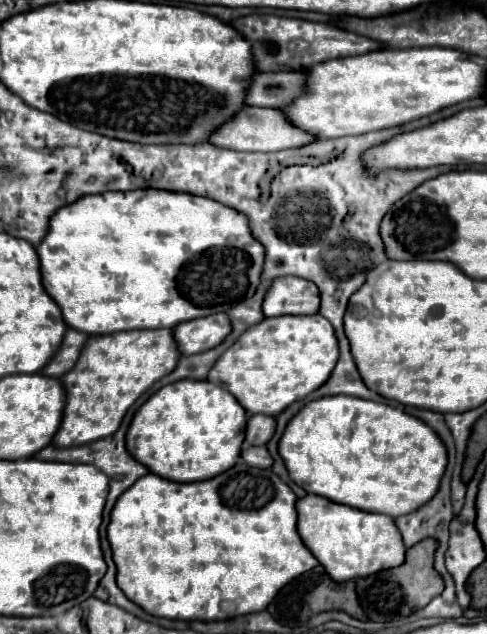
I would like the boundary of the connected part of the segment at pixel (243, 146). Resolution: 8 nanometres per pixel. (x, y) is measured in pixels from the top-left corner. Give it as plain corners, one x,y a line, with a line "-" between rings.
246,107
238,117
222,125
210,141
218,147
234,149
234,151
262,151
262,153
272,153
272,151
284,151
284,149
296,149
302,145
314,143
318,137
304,133
304,129
298,129
296,125
290,125
286,121
286,115
278,109
262,109
262,107

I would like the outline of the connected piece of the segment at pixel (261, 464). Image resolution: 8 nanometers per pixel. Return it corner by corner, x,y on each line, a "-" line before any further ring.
248,447
242,451
242,459
246,465
254,465
258,469
270,469
272,467
272,457
266,447

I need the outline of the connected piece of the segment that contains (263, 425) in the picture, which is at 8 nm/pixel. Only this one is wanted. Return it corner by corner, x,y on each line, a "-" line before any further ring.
250,417
246,425
246,445
266,445
276,431
274,417

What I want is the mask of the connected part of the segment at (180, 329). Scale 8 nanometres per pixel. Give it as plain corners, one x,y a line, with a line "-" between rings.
226,313
186,321
174,327
174,339
184,355
202,353
220,345
230,335
230,319

